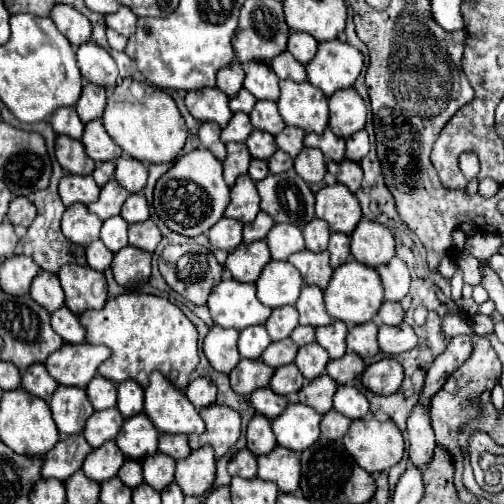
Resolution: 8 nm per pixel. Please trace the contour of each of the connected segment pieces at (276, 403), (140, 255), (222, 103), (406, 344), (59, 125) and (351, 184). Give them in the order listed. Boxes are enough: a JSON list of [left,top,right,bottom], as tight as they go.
[[250,388,288,420],[112,246,150,288],[186,88,232,128],[378,322,416,354],[50,106,84,140],[328,160,362,192]]

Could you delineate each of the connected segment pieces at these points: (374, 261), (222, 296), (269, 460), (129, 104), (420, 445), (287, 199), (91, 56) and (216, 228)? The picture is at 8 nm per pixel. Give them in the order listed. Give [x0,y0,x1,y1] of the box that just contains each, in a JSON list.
[[352,218,394,268],[208,278,272,330],[258,446,300,492],[102,78,186,162],[408,404,436,470],[256,172,314,228],[78,42,118,90],[208,218,242,252]]

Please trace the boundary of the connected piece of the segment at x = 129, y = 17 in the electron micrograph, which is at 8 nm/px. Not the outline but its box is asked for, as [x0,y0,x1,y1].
[106,6,138,38]

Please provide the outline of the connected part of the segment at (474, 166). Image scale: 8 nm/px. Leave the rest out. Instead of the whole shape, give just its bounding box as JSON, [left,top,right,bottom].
[459,152,480,182]

